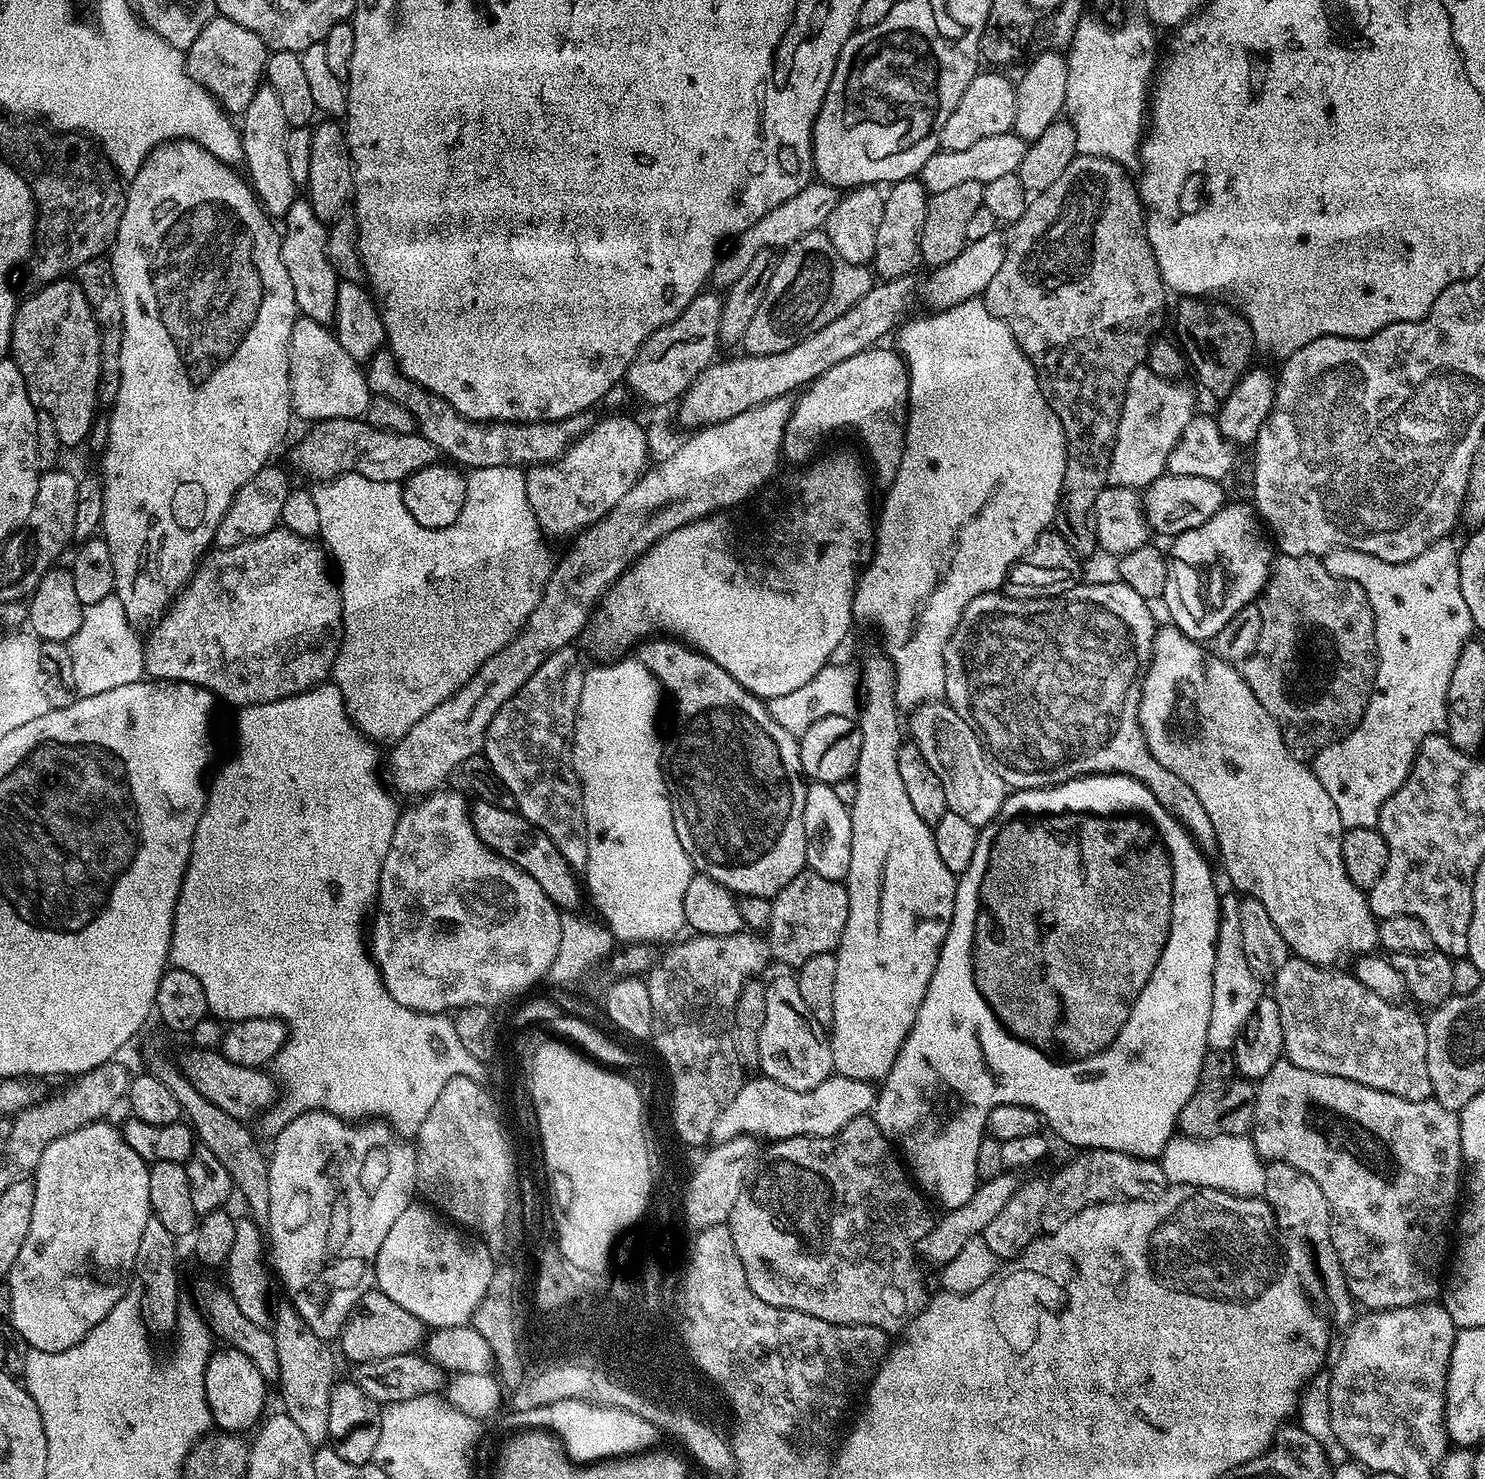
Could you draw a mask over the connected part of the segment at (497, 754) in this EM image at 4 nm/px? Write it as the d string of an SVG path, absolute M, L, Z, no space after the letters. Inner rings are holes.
M569 646L550 654L550 658L546 658L546 662L542 662L542 666L538 666L538 670L534 670L530 682L526 682L526 686L522 686L522 690L518 690L518 694L514 694L514 698L510 698L510 702L506 702L506 706L502 706L502 710L498 710L498 714L494 714L494 722L490 722L488 733L484 739L482 754L488 759L494 774L504 783L508 793L515 798L515 811L525 816L534 827L540 828L546 833L550 842L556 844L558 854L562 854L562 858L566 858L566 862L573 870L584 870L588 866L588 827L584 821L584 798L580 790L580 781L576 779L576 772L572 769L572 735L576 729L576 711L582 694L580 684L584 680L586 668L585 665L580 665L580 656L575 652L576 650L575 647Z

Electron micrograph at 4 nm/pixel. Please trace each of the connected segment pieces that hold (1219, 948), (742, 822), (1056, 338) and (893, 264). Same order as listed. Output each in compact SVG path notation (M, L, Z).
M1221 899L1218 942L1214 950L1212 971L1212 1001L1210 1002L1210 1026L1206 1026L1208 1047L1214 1053L1235 1048L1236 1040L1242 1035L1250 1014L1258 1006L1262 995L1261 981L1250 970L1246 954L1242 954L1242 925L1238 923L1238 903L1235 899Z
M648 638L639 645L640 653L638 659L643 664L645 670L650 673L657 684L665 693L668 692L676 699L676 733L672 736L672 741L667 741L666 755L662 760L662 767L666 777L666 783L669 789L678 794L678 804L680 806L680 825L677 825L678 842L682 842L682 850L690 858L693 869L697 873L714 878L722 886L726 886L737 897L741 896L767 896L775 898L791 880L806 868L806 826L802 822L802 814L806 810L806 794L808 793L808 784L802 770L800 761L800 746L797 737L791 732L782 730L778 722L768 713L765 701L761 697L753 696L751 692L745 690L742 685L730 678L718 662L706 658L696 648L689 648L687 644L676 638L660 638L664 640L652 640Z
M1079 154L1074 157L1070 166L1066 166L1066 171L1058 177L1058 182L1054 182L1054 186L1050 186L1046 191L1031 197L1026 214L1022 214L1022 218L1014 225L1016 233L1011 233L1006 258L1002 258L1002 266L998 269L998 274L994 274L990 286L986 286L986 290L982 293L986 310L990 310L990 314L994 314L994 318L1006 322L1006 326L1010 330L1010 334L1014 334L1022 354L1026 354L1026 358L1036 367L1040 378L1040 388L1044 392L1046 402L1054 410L1054 414L1064 431L1064 437L1068 443L1068 465L1066 466L1066 474L1062 478L1062 494L1060 495L1060 506L1056 510L1054 528L1055 531L1062 534L1062 538L1066 538L1070 550L1074 550L1074 554L1081 558L1097 555L1096 529L1090 526L1090 517L1095 513L1096 503L1102 490L1109 487L1110 458L1118 434L1118 422L1126 394L1126 385L1130 374L1134 374L1134 370L1147 361L1148 348L1159 333L1156 331L1164 324L1164 307L1168 304L1169 296L1144 229L1146 209L1140 199L1133 177L1131 180L1124 172L1127 172L1125 165L1116 164L1113 160Z
M918 178L900 180L887 189L882 210L882 223L878 226L878 242L874 250L874 272L880 280L893 280L909 275L915 264L921 263L920 239L922 224L926 222L926 210L930 193Z

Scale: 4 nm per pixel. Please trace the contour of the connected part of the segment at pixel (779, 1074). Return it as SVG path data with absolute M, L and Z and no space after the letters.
M795 975L776 976L766 984L766 1022L762 1022L762 1034L758 1034L758 1054L760 1055L759 1071L774 1082L782 1082L782 1086L790 1086L790 1090L814 1090L828 1076L833 1075L832 1042L825 1025L814 1022L814 1014L802 1002L802 993L798 991Z

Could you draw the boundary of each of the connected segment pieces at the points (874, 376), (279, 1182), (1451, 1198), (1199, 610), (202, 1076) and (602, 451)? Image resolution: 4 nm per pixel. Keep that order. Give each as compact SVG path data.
M873 346L862 350L862 354L854 354L854 358L846 358L846 362L838 362L838 366L826 370L826 374L813 380L795 397L784 431L782 456L785 461L807 465L835 432L853 432L868 455L867 463L874 480L876 475L882 486L892 485L904 453L908 367L899 351L884 347Z
M319 1110L295 1116L282 1131L275 1133L274 1140L276 1145L273 1146L272 1152L270 1148L270 1155L267 1157L270 1174L270 1218L266 1229L266 1252L270 1257L270 1268L275 1279L277 1276L281 1286L284 1287L283 1295L296 1308L307 1326L310 1326L310 1330L325 1342L332 1342L339 1337L340 1331L344 1329L344 1323L355 1310L362 1294L373 1291L376 1283L376 1259L382 1241L386 1239L386 1234L390 1234L390 1226L398 1222L402 1210L406 1210L417 1195L416 1148L391 1124L379 1118L372 1118L367 1122L353 1122Z
M1281 1058L1270 1066L1269 1072L1256 1084L1256 1118L1250 1129L1252 1143L1256 1152L1265 1162L1289 1164L1302 1174L1310 1174L1314 1182L1318 1182L1322 1194L1326 1194L1328 1211L1332 1214L1332 1241L1334 1250L1340 1259L1340 1265L1348 1277L1348 1289L1357 1305L1373 1312L1405 1308L1415 1304L1427 1304L1435 1301L1442 1292L1442 1280L1436 1275L1444 1264L1444 1255L1449 1255L1448 1227L1454 1224L1454 1213L1458 1208L1456 1195L1462 1192L1462 1173L1465 1171L1464 1155L1462 1154L1462 1139L1459 1134L1460 1117L1457 1113L1446 1110L1431 1098L1427 1100L1407 1100L1394 1094L1386 1094L1382 1090L1374 1090L1370 1086L1362 1086L1362 1082L1354 1082L1350 1078L1338 1078L1330 1074L1318 1074L1314 1070L1302 1070L1302 1066L1294 1066L1286 1058Z
M1225 503L1210 522L1202 522L1194 530L1186 530L1171 541L1172 549L1167 549L1168 557L1168 585L1162 597L1162 604L1168 607L1171 623L1182 634L1197 642L1211 641L1242 610L1253 603L1264 591L1268 583L1268 576L1272 572L1274 548L1258 519L1253 505Z
M193 1047L182 1063L182 1075L192 1083L202 1098L210 1098L218 1110L226 1110L234 1118L252 1122L256 1115L267 1113L278 1099L278 1084L267 1071L238 1066L224 1057L223 1052L211 1048Z
M608 416L605 420L597 419L592 428L578 442L569 446L566 454L555 464L539 464L526 472L526 498L530 498L530 510L538 518L541 533L552 536L575 538L598 522L618 502L622 502L626 492L644 475L649 467L650 457L647 446L645 425L628 416Z

